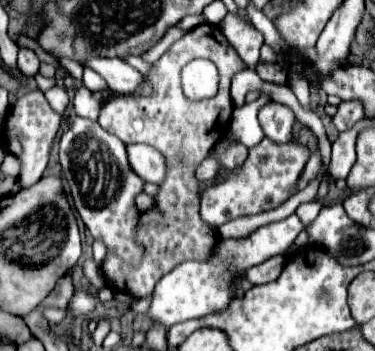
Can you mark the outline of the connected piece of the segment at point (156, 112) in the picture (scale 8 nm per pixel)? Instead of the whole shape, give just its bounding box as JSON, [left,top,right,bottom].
[98,25,246,299]

